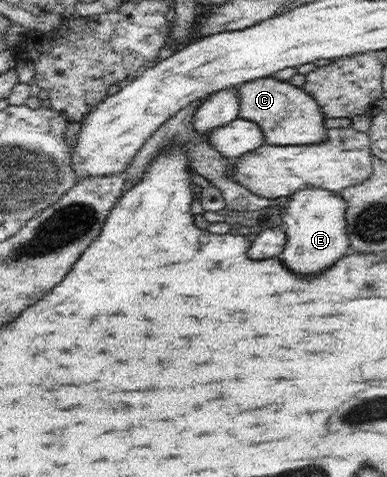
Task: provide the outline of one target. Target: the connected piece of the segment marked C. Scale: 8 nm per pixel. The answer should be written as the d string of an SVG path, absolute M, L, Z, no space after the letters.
M273 75L246 82L237 87L240 118L249 119L260 126L265 143L280 146L301 146L327 140L325 115L320 104L302 87L276 79Z

